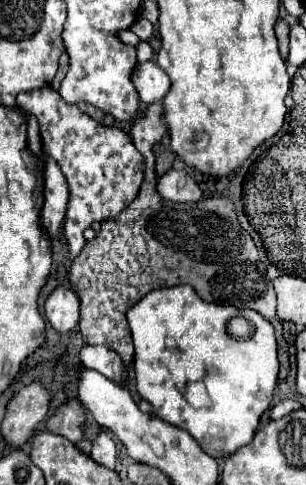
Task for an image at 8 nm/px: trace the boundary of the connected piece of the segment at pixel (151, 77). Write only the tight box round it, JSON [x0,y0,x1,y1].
[132,61,170,103]

